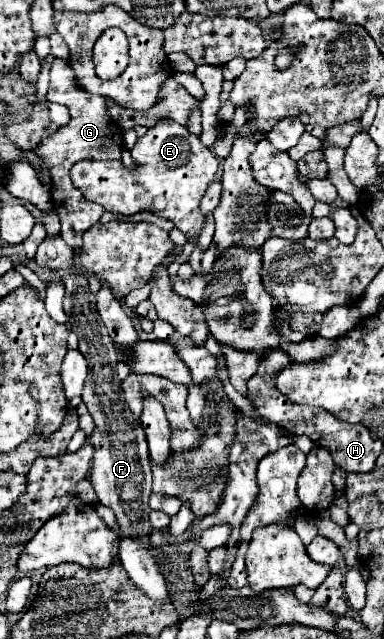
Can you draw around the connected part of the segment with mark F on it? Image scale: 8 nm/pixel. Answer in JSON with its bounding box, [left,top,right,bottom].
[35,237,151,531]

